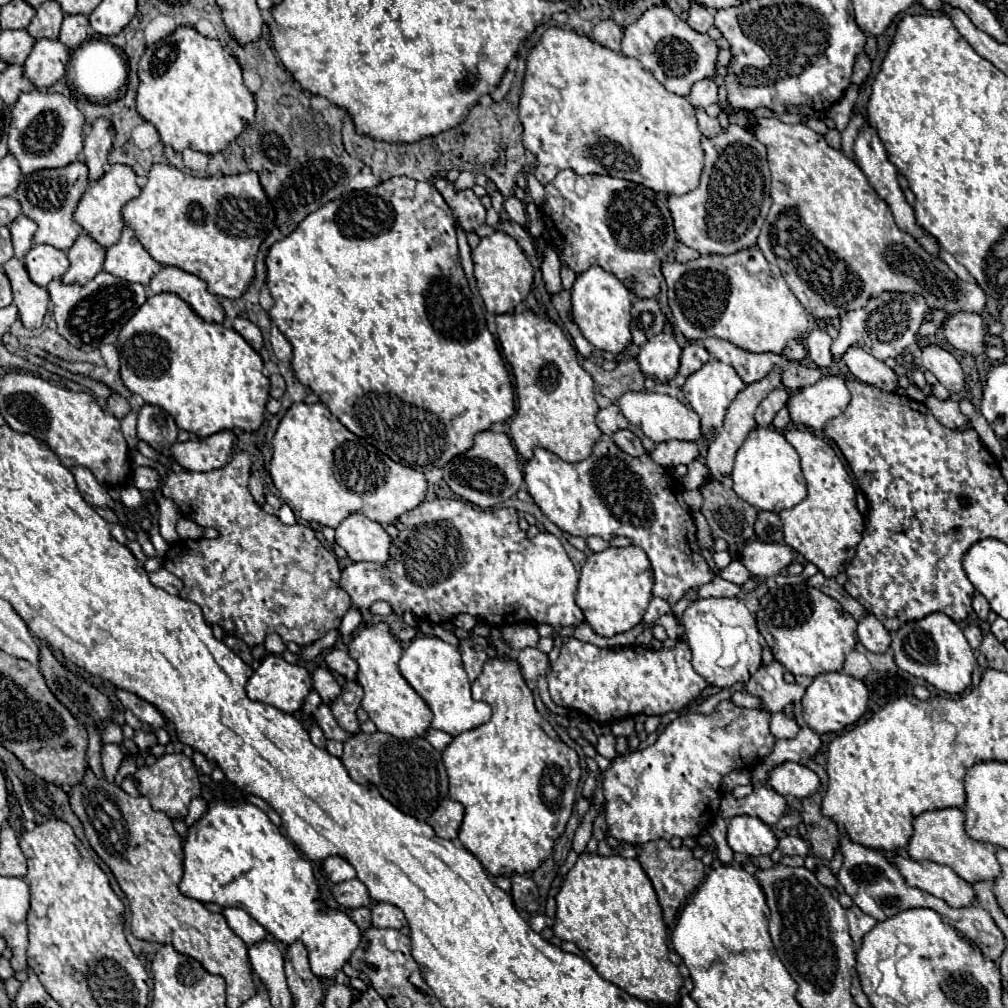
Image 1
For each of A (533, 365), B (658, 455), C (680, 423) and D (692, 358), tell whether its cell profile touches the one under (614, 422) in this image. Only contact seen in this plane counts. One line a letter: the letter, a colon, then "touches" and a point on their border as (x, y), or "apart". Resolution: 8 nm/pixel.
A: touches (596, 424)
B: apart
C: touches (622, 413)
D: apart

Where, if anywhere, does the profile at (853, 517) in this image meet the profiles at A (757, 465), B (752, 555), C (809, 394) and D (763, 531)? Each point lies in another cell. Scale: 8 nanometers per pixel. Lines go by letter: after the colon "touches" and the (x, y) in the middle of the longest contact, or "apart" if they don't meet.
A: touches (801, 472)
B: touches (791, 548)
C: touches (801, 428)
D: touches (781, 527)

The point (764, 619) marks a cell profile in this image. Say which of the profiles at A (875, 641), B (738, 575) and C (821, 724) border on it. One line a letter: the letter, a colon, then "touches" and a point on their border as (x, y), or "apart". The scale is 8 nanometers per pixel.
A: touches (856, 631)
B: apart
C: touches (827, 672)

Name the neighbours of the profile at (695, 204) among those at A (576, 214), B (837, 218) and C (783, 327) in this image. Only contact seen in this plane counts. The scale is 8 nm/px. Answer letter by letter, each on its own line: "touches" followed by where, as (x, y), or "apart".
A: touches (672, 219)
B: touches (770, 181)
C: touches (729, 253)

